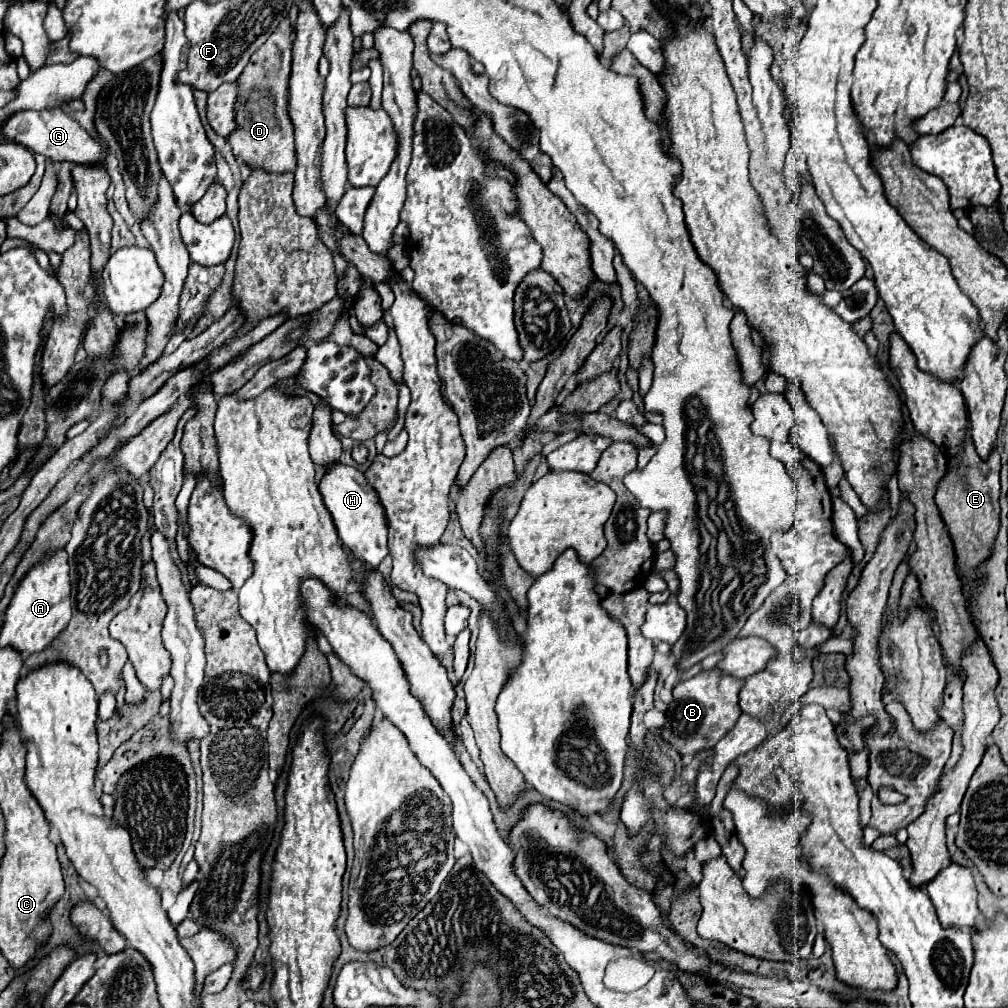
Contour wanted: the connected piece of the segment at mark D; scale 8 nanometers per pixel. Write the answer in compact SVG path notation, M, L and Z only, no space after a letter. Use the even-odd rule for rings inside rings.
M285 18L245 66L239 78L239 102L237 102L239 128L229 136L229 144L237 160L245 162L249 168L267 170L273 174L295 172L297 168L293 124L287 114L287 82L291 72L291 32L293 32L291 20Z

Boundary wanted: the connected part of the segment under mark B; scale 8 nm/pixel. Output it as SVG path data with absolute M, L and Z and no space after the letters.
M719 668L703 670L701 674L681 680L673 688L673 702L667 710L667 724L661 730L665 742L669 742L679 754L697 754L713 748L737 722L741 716L739 708L739 690L743 680L725 674Z

